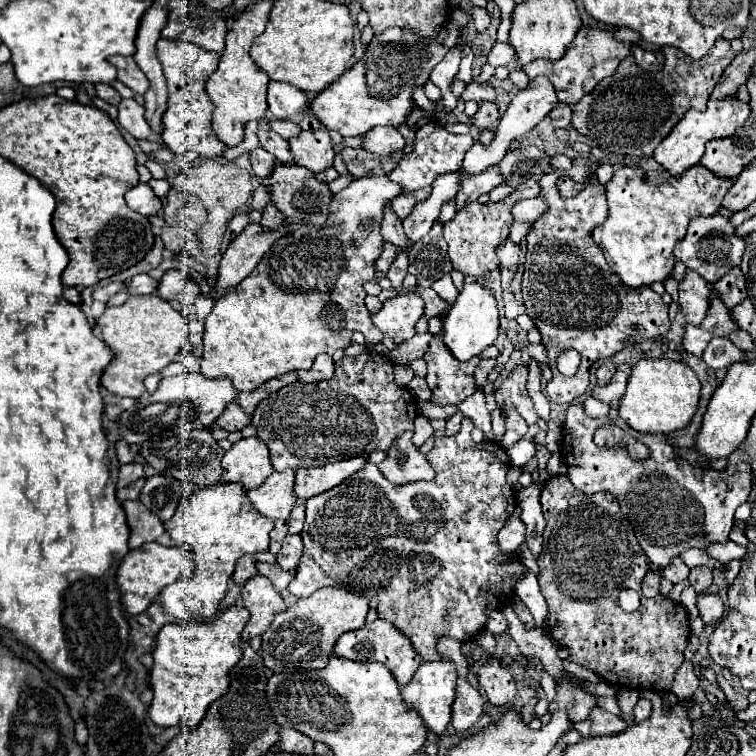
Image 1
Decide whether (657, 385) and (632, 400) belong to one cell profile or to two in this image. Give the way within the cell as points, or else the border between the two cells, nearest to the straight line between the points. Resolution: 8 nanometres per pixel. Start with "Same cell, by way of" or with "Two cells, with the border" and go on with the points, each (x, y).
Same cell, by way of (644, 397)

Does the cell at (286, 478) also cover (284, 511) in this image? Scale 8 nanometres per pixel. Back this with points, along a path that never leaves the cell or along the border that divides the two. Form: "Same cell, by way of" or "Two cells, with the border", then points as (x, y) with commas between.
Same cell, by way of (279, 495)

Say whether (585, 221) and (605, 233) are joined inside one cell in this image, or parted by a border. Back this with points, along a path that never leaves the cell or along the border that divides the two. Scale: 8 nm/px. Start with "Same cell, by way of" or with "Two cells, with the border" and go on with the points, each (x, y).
Two cells, with the border (605, 187), (607, 218), (605, 222), (602, 222), (602, 224), (592, 230), (591, 237), (602, 249), (606, 262), (614, 272)

